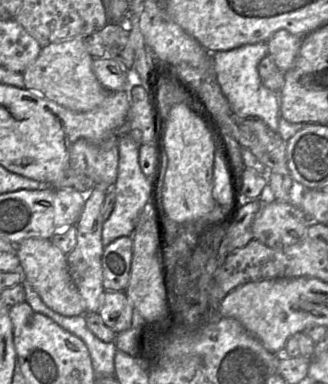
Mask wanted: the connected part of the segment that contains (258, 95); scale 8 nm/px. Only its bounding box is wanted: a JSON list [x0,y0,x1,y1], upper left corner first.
[210,43,309,142]

